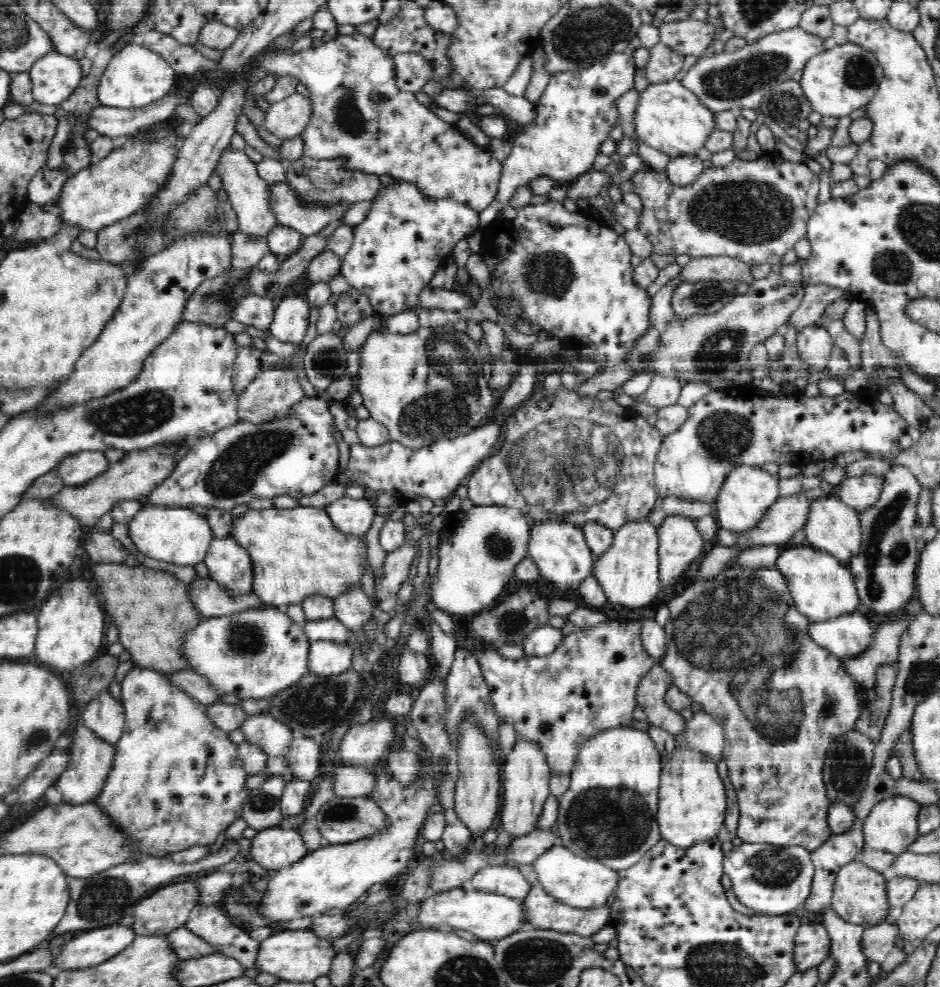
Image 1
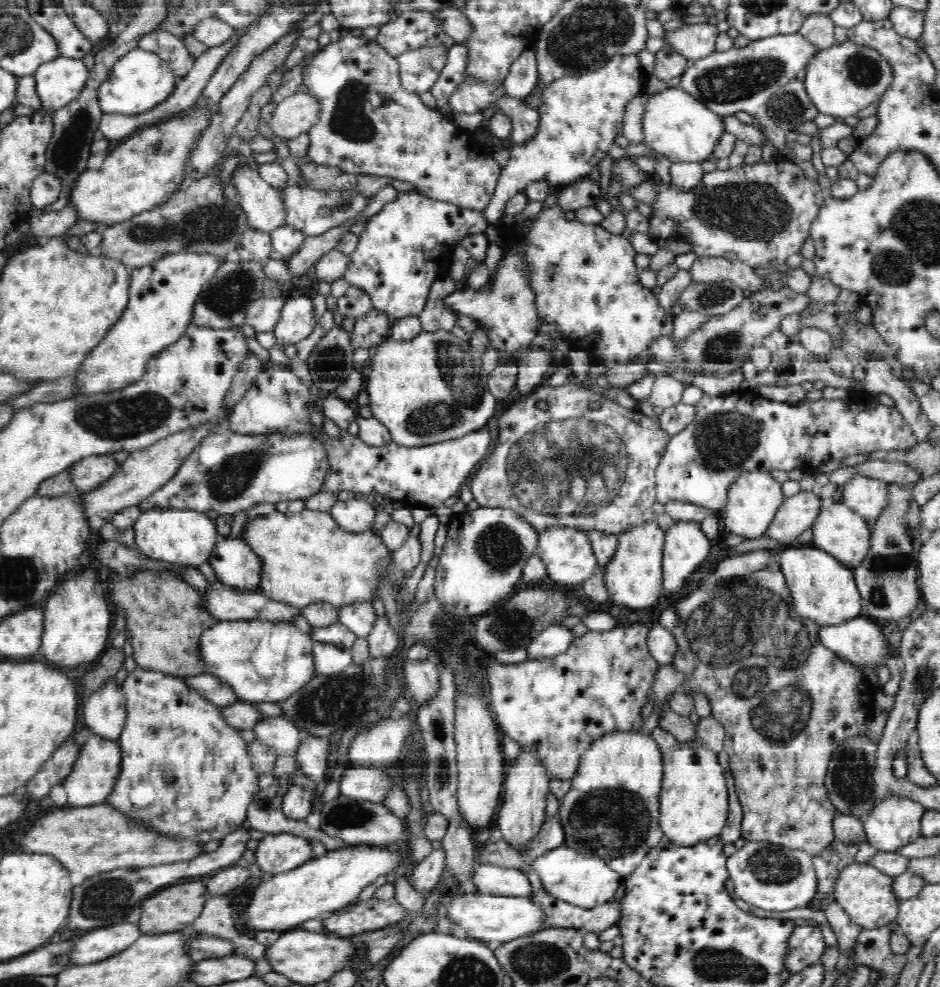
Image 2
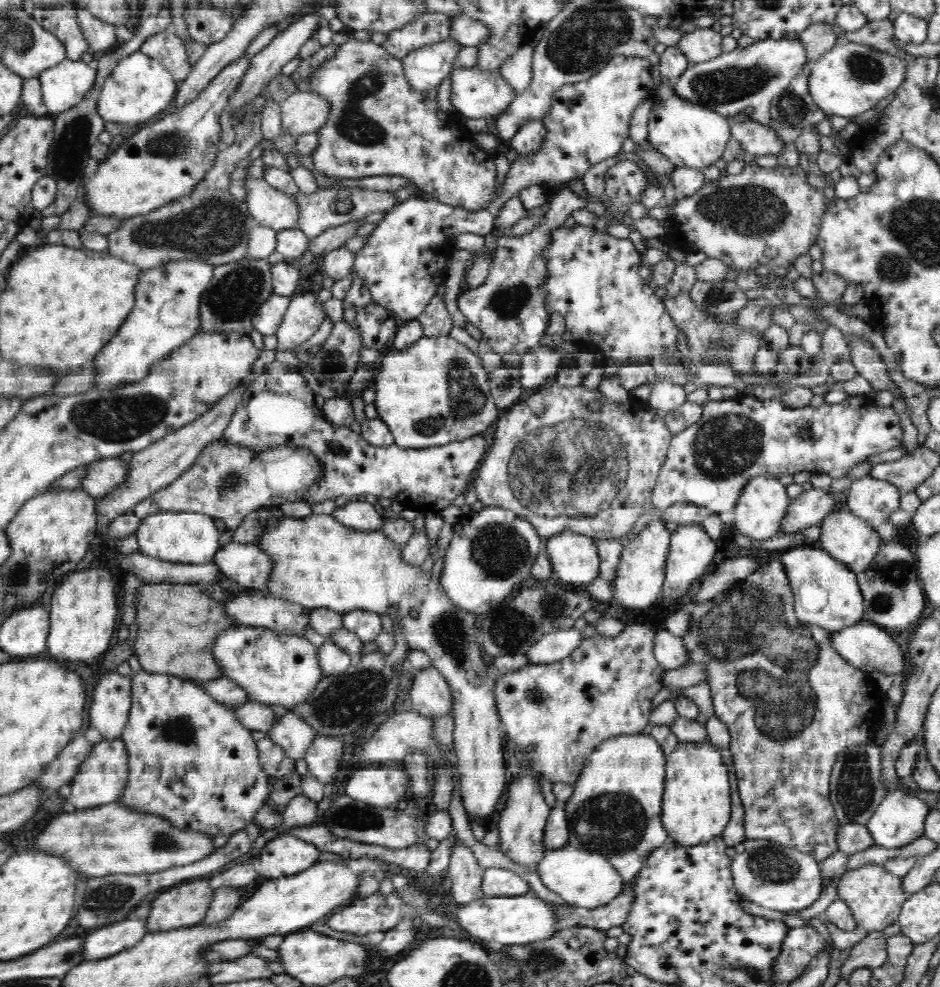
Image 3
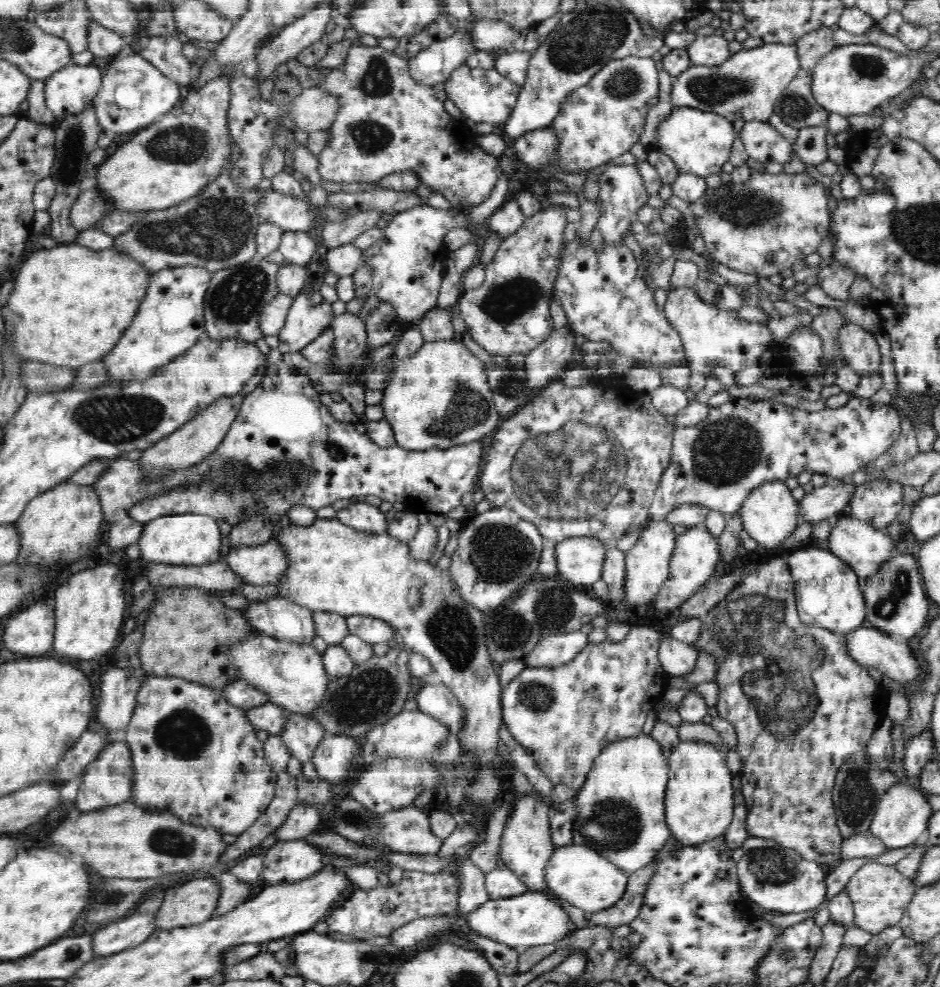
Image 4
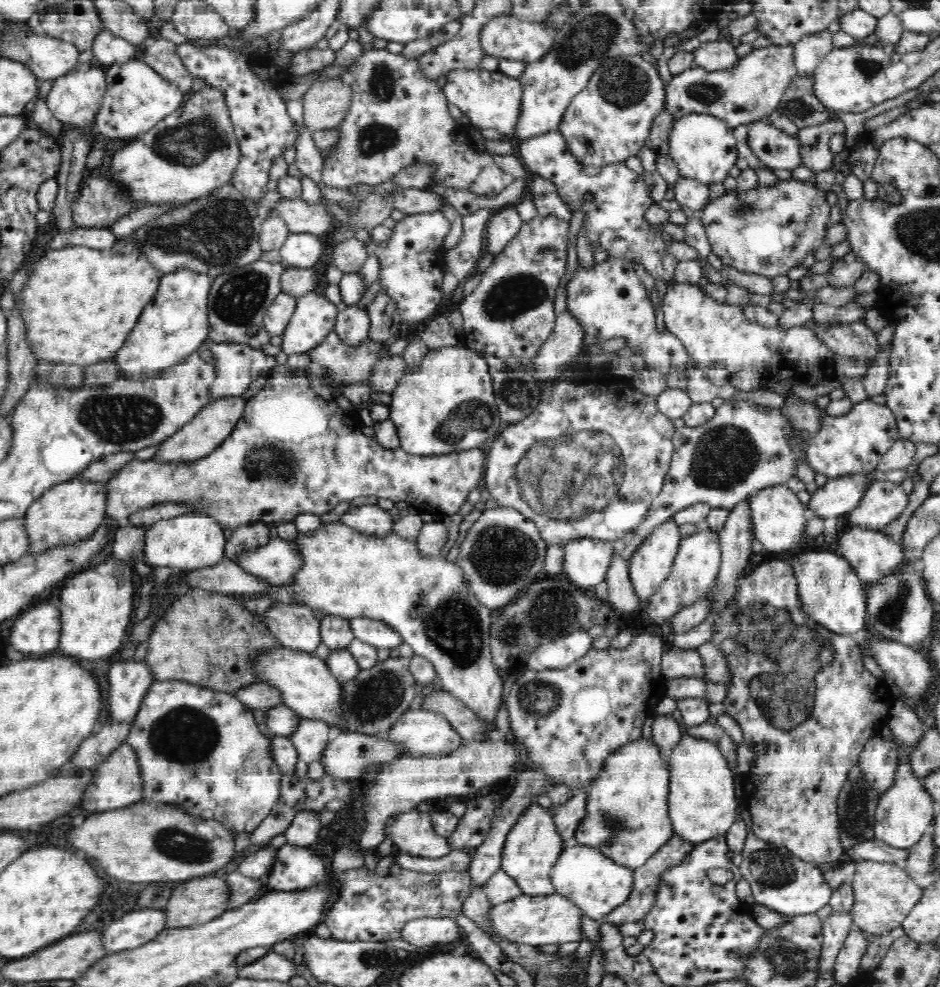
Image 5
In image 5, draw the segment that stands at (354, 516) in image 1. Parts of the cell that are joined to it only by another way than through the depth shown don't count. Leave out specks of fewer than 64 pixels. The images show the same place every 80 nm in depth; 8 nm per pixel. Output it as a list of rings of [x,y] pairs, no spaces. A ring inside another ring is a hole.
[[[378,505],[351,506],[347,512],[338,516],[339,520],[352,529],[365,535],[381,537],[393,529],[392,516]]]

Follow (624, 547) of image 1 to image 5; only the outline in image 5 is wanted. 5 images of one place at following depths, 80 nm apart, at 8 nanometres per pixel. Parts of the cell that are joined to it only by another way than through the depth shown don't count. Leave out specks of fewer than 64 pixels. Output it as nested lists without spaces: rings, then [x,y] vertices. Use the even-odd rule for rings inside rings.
[[[666,521],[658,525],[643,542],[642,550],[629,558],[630,580],[635,595],[644,602],[654,596],[656,589],[670,574],[676,549],[682,540],[678,524]]]

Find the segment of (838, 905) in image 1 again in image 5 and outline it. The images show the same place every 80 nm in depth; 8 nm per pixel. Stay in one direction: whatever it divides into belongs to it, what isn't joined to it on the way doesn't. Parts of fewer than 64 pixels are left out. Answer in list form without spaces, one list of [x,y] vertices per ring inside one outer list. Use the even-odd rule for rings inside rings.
[[[856,861],[850,885],[855,900],[850,912],[853,925],[868,935],[883,935],[898,928],[924,892],[901,865],[876,861]]]

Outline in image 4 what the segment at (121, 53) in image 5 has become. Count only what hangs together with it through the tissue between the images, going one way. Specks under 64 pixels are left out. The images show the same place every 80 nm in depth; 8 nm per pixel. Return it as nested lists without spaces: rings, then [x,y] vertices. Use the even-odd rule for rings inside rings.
[[[94,19],[88,23],[88,50],[94,57],[100,56],[108,60],[117,58],[117,54],[124,48],[124,41],[117,32],[104,28]]]

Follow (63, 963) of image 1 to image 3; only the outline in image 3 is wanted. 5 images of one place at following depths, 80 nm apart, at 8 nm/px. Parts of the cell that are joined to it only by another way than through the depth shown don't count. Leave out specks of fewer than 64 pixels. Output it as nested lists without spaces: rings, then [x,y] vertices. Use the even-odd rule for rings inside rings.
[[[132,916],[94,928],[94,932],[86,936],[86,960],[100,960],[130,949],[142,941],[147,932],[146,919]]]

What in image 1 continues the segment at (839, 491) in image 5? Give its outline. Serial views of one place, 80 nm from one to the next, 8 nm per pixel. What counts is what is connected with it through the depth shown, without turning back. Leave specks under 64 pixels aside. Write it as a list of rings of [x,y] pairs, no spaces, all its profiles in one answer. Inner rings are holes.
[[[801,493],[780,498],[753,529],[737,533],[738,554],[757,546],[780,545],[788,542],[795,532],[802,530],[811,501]]]

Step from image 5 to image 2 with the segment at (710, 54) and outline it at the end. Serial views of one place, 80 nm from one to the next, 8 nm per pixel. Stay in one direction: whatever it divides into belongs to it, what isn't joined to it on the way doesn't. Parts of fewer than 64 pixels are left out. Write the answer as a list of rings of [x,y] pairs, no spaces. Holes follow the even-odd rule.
[[[712,22],[685,24],[681,28],[667,30],[664,45],[687,59],[698,60],[712,54],[718,38],[718,29]]]

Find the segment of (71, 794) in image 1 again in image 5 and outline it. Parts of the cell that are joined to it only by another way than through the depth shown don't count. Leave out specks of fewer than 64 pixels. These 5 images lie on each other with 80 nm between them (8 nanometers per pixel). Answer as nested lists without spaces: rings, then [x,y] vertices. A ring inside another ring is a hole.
[[[122,742],[108,758],[95,766],[93,781],[86,786],[86,798],[82,798],[82,810],[104,813],[114,809],[124,809],[126,806],[142,802],[142,777],[136,751],[132,746]]]

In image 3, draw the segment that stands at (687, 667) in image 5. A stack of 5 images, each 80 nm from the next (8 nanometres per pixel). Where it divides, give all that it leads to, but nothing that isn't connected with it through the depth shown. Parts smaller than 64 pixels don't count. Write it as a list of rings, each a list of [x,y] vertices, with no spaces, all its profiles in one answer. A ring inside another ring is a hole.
[[[666,629],[658,630],[654,635],[654,657],[664,670],[688,666],[688,650],[684,639],[675,636]]]

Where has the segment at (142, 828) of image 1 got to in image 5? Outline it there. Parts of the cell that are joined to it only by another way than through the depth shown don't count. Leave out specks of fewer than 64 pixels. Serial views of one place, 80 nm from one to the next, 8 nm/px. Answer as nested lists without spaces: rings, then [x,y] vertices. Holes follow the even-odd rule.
[[[158,680],[152,682],[152,686],[146,690],[146,693],[140,710],[138,710],[138,714],[134,718],[134,724],[130,728],[130,734],[128,734],[128,738],[125,740],[126,744],[132,746],[134,750],[138,750],[138,762],[142,762],[141,777],[142,782],[146,782],[146,803],[160,802],[162,804],[171,804],[172,806],[183,808],[188,814],[192,814],[198,818],[214,819],[216,822],[222,822],[230,830],[251,833],[257,828],[259,822],[262,822],[266,818],[266,815],[270,814],[281,794],[281,776],[283,774],[274,762],[272,753],[270,752],[270,743],[273,734],[270,733],[270,737],[262,735],[254,719],[254,710],[244,706],[240,699],[234,698],[234,695],[230,693],[216,692],[198,687],[197,685],[190,685],[186,682],[160,682]]]

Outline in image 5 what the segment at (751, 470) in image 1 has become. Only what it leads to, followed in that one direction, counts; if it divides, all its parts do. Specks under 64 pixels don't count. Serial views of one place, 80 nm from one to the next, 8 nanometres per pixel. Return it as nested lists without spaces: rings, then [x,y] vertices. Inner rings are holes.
[[[787,483],[763,488],[750,497],[752,498],[752,505],[749,507],[753,521],[753,536],[763,544],[766,551],[786,550],[806,539],[802,536],[806,526],[804,504],[797,494],[790,490]]]

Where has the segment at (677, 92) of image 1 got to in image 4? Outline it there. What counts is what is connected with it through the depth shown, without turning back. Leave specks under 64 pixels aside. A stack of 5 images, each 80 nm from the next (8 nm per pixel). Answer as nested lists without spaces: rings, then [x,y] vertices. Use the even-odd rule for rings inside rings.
[[[672,108],[656,132],[656,148],[662,149],[675,162],[682,174],[696,174],[707,178],[719,174],[730,156],[731,146],[737,133],[734,125],[716,113],[702,112],[690,108]]]

